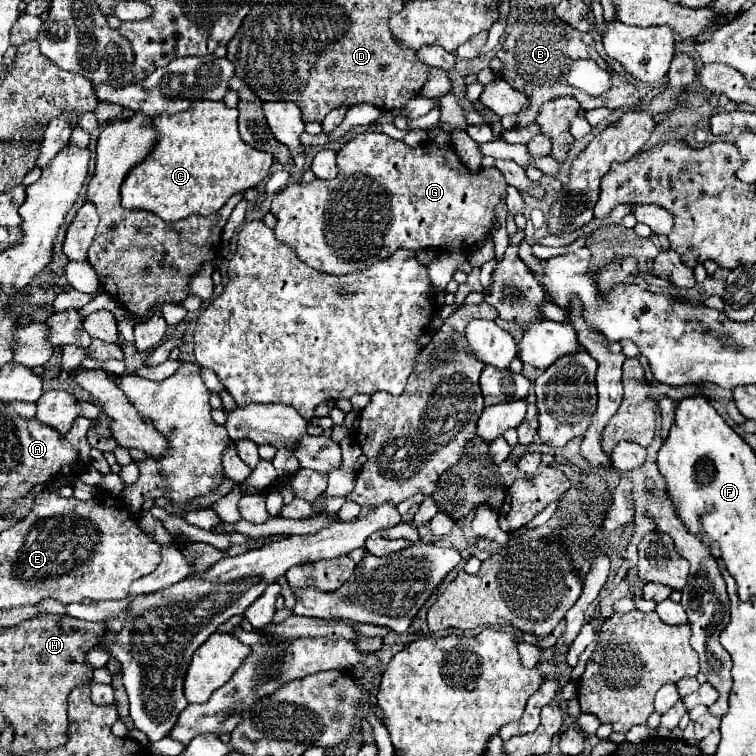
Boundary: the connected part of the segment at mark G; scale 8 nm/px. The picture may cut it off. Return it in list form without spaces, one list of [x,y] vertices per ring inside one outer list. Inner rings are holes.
[[[364,131],[364,133],[358,133],[356,137],[352,137],[350,141],[346,141],[340,151],[338,151],[338,175],[330,181],[320,181],[320,179],[314,179],[312,183],[308,185],[300,185],[300,183],[292,183],[288,185],[286,189],[282,189],[280,193],[276,193],[274,201],[272,201],[272,213],[274,217],[278,219],[276,227],[274,227],[274,233],[278,237],[278,241],[282,241],[284,245],[288,245],[290,249],[294,249],[294,253],[310,267],[322,271],[322,273],[332,273],[332,275],[346,275],[346,273],[352,273],[352,271],[362,271],[362,269],[368,269],[374,261],[380,261],[380,259],[386,259],[390,257],[396,249],[410,249],[410,251],[418,251],[418,249],[438,249],[442,253],[448,253],[452,249],[470,249],[474,247],[480,239],[484,239],[486,235],[490,235],[490,229],[494,227],[494,213],[496,213],[496,207],[500,201],[506,199],[506,187],[508,183],[504,181],[502,173],[498,173],[498,169],[494,167],[482,167],[478,173],[472,173],[462,161],[460,157],[456,155],[454,147],[452,145],[434,145],[434,141],[426,141],[422,143],[420,147],[408,147],[404,141],[400,139],[392,139],[384,133],[378,133],[378,131]]]

